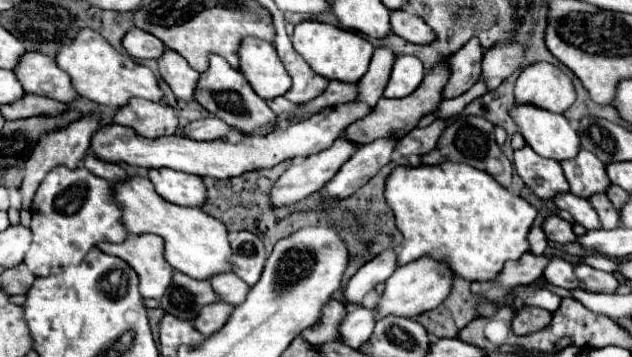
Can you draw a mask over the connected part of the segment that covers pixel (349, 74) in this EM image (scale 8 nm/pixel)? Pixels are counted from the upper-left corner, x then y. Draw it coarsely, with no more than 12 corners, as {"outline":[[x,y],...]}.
{"outline":[[306,19],[294,49],[322,77],[356,83],[372,43],[354,31]]}

